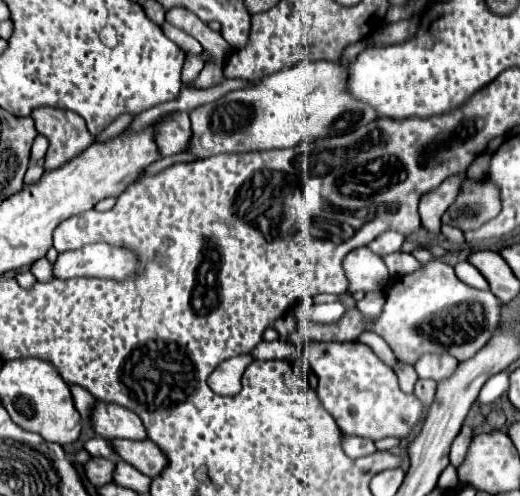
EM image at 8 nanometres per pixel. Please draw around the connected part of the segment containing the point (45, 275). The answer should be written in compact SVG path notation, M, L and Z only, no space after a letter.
M41 258L33 264L31 272L35 274L35 278L39 282L51 282L53 280L53 264L47 260L47 258Z

